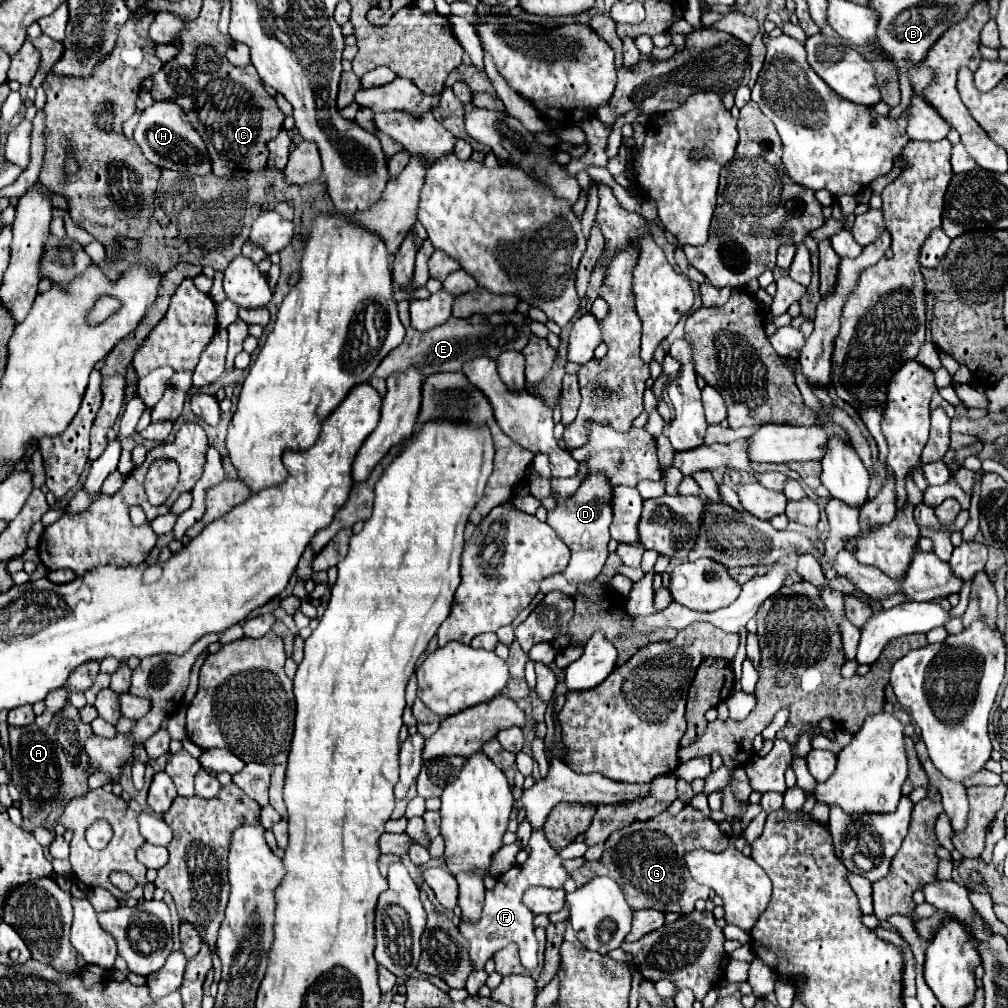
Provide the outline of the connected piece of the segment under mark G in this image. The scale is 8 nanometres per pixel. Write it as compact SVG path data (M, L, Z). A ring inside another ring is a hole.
M690 804L682 808L678 816L670 816L668 812L658 814L646 822L634 822L622 830L616 830L606 840L606 850L600 860L584 862L578 870L570 876L574 878L576 886L584 886L588 880L596 876L610 876L622 888L626 902L632 910L660 910L660 912L676 912L676 914L690 914L694 910L696 900L712 900L716 892L708 886L700 886L692 880L686 868L684 854L692 848L728 848L728 836L718 830L718 824L706 818L700 810L692 808ZM696 832L698 840L688 846L684 844L684 834Z

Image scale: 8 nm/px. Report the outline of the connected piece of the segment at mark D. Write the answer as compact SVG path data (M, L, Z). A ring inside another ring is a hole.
M600 472L600 474L588 474L588 478L582 482L582 486L570 496L562 498L556 492L552 496L556 498L556 508L548 512L548 524L554 528L558 538L570 548L572 558L566 566L566 570L560 576L548 576L540 582L540 592L548 594L552 590L558 590L570 598L578 594L580 584L592 584L596 576L602 572L606 558L608 558L608 542L610 534L608 528L612 524L612 492L614 484L610 478Z

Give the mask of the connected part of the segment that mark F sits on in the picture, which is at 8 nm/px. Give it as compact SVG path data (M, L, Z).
M542 828L532 830L530 844L532 848L528 860L522 866L514 866L508 872L504 872L496 886L486 892L486 904L482 910L482 916L478 922L460 922L460 932L468 942L468 954L474 970L484 970L486 960L490 960L500 948L508 946L510 942L516 942L520 948L522 966L528 970L538 968L538 942L534 938L534 926L532 926L532 910L522 902L522 896L532 886L544 886L544 888L562 888L568 874L562 870L562 860L558 858L556 850L550 846L546 834Z

